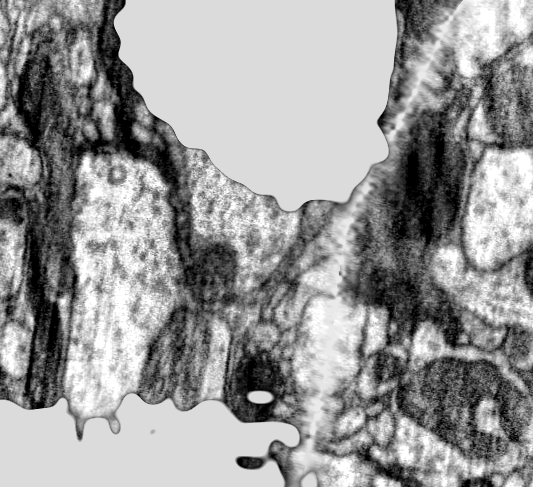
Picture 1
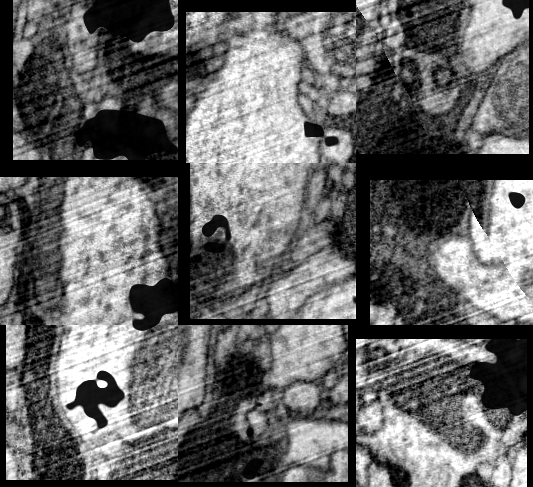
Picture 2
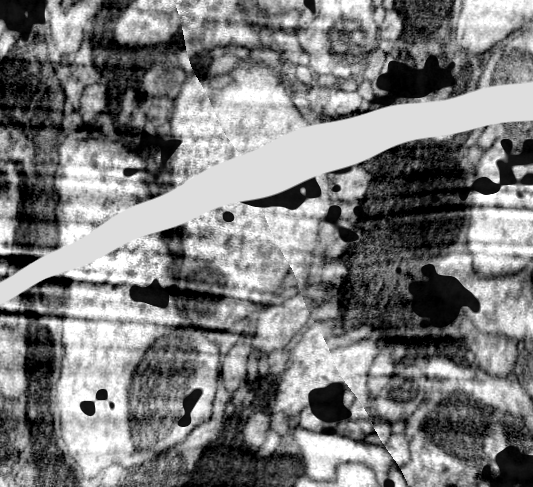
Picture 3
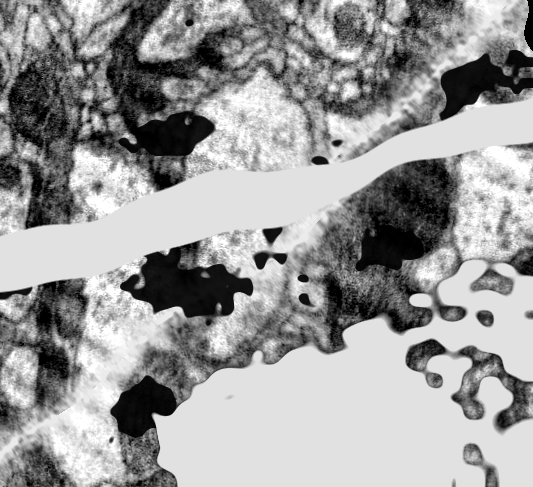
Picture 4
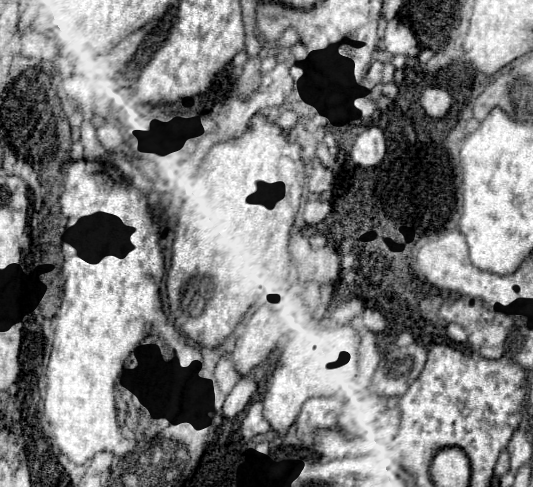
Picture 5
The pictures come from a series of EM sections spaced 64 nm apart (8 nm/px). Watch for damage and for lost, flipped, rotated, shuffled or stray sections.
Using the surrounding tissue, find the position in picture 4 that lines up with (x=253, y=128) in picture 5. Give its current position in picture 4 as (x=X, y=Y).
(x=251, y=96)

